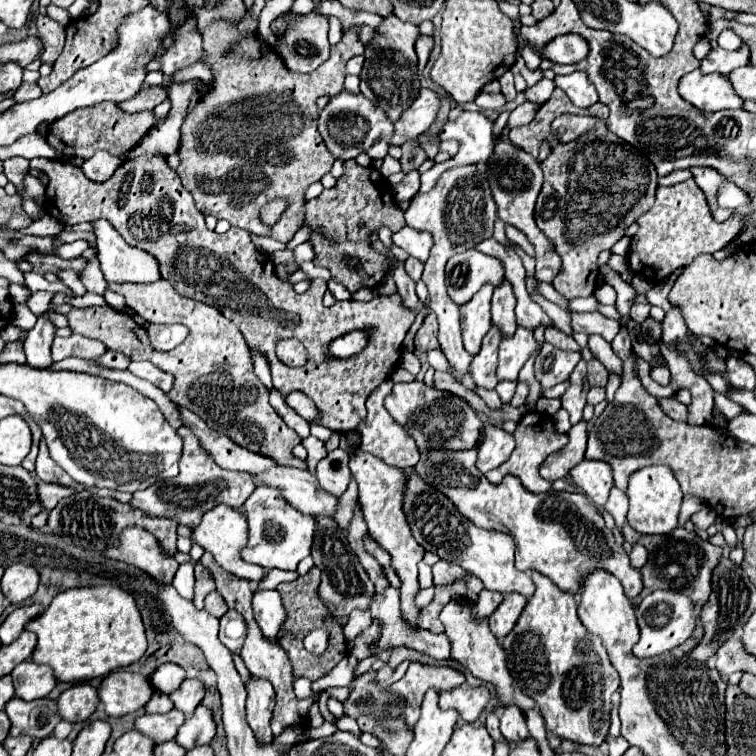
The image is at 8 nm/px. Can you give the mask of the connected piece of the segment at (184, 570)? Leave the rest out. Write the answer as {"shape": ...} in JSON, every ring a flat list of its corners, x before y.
{"shape":[[184,563,179,565,172,584,176,588,179,594,188,600,192,600,194,597,194,565,190,563]]}

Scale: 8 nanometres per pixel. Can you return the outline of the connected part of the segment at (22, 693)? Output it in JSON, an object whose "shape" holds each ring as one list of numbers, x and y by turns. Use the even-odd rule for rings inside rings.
{"shape":[[32,660,20,662,12,670,12,680,14,680,14,686,16,686,16,696,22,698,22,700,44,698,56,686,56,678,52,674,52,668,38,666]]}

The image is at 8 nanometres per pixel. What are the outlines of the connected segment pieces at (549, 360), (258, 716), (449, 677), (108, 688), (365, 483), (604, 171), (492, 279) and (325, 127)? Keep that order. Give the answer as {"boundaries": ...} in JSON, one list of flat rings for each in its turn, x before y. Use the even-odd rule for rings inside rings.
{"boundaries":[[[544,342,534,362,536,380,542,384,542,388,552,388,560,382,566,382,580,358,580,352,564,352]],[[250,676,246,682,248,700,246,700,246,720,254,730,260,744,268,744,274,740,270,730,270,718,274,710,274,688,268,680,256,680]],[[412,662,404,678,394,682,390,690,408,702,404,708,404,716,408,726,412,728,420,716,420,704,428,688,450,690,460,686,462,682,464,674,452,666,428,666,422,662]],[[124,670,110,672,98,688,98,696,100,702,104,704,104,712,116,718,140,710,154,692,150,684,150,694,148,694,148,684,150,680,142,674,132,674]],[[360,448,352,450,350,456,350,472,354,476,354,480,358,482,358,490,360,490,360,504,362,504,362,512,364,512,364,520,368,524,368,532,372,534,374,540,378,540,378,544,390,552,392,556,392,568,396,570,396,574,402,580,402,612,408,624,418,626,416,616,418,616,418,606,414,606,414,594,418,592,418,562,424,556,424,548,412,538,412,532,408,528,408,522,404,518,402,512,402,494,404,494,404,472,398,468,392,468,388,464,384,464,380,458,376,458,374,454,362,452]],[[556,88,552,98,544,102,536,118,520,128,510,130,510,140,532,156,538,156,542,140,550,140,552,154,540,164,544,184,536,202,536,224,554,242,562,258,562,268,554,278,554,288,568,300,592,296,598,284,598,254,612,248,638,216,648,212,656,200,658,174,644,152,632,148,606,126,608,108,594,104,590,108,576,108,570,98],[564,112,596,114,600,124,572,142,560,142,552,132,552,120]],[[476,248,452,256,446,264,448,294,456,304,466,304,484,282,498,286,502,276,504,268,500,260,486,256]],[[342,90,334,98,330,98,328,106,320,112,320,120,318,120,318,130,328,150,340,160,356,158,360,152,366,152,372,144,376,144,380,138,384,140,392,138,392,128,394,124,386,118,386,114,380,108,376,108,362,94,356,96,356,94,350,94,348,90]]]}

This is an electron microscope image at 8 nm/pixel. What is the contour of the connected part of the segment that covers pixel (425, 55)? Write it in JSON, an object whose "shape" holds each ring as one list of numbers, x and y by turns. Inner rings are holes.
{"shape":[[424,36,422,40,418,38,418,42,416,42,416,54,418,54,418,68,420,68,420,72,426,68,426,62,430,58,432,48,434,48,434,38,432,36]]}

